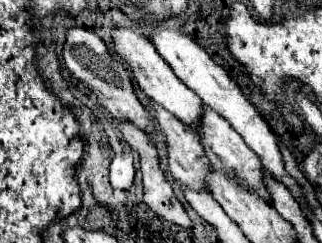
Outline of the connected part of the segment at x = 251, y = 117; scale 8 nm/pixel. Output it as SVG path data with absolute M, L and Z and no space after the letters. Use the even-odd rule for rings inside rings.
M158 25L158 31L150 41L154 43L154 47L162 55L162 59L180 77L180 81L186 87L190 87L210 109L214 109L218 115L222 115L230 123L230 127L234 127L234 131L238 131L238 135L244 139L244 143L262 159L264 169L270 171L270 175L274 175L274 179L282 181L282 185L288 187L288 191L294 195L294 199L302 207L306 207L306 199L302 199L302 187L298 187L298 183L294 183L294 179L290 179L290 175L286 175L286 169L282 167L282 153L278 151L278 137L272 133L272 129L268 127L264 117L254 109L254 105L244 97L240 87L234 83L234 79L230 79L230 75L220 65L216 65L210 59L210 55L196 41L182 35L180 31L172 31L164 25Z

